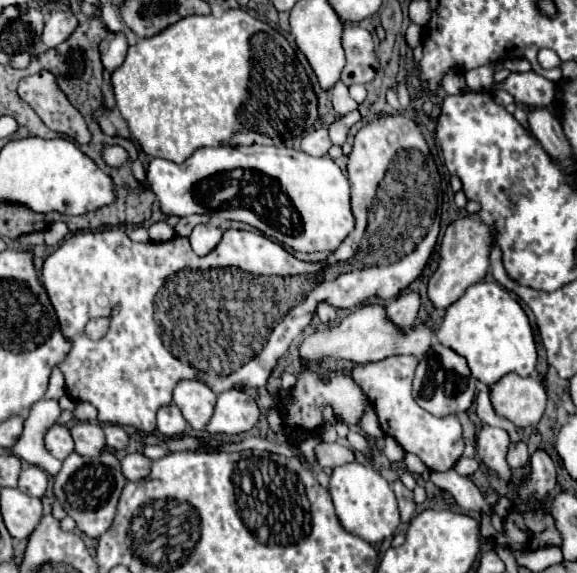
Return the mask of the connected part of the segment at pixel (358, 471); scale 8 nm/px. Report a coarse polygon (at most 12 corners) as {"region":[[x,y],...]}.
{"region":[[369,464],[333,468],[339,522],[371,544],[401,524],[389,482]]}

